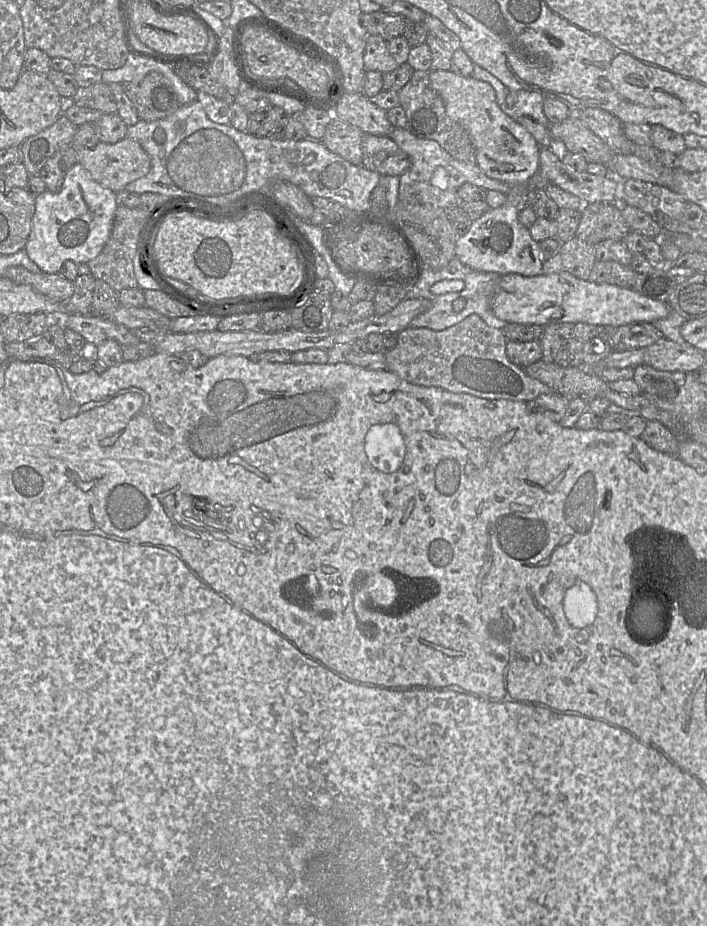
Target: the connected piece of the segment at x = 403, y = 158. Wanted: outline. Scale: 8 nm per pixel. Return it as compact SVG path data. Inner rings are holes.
M364 135L362 165L382 176L401 176L410 167L409 156L388 136Z

